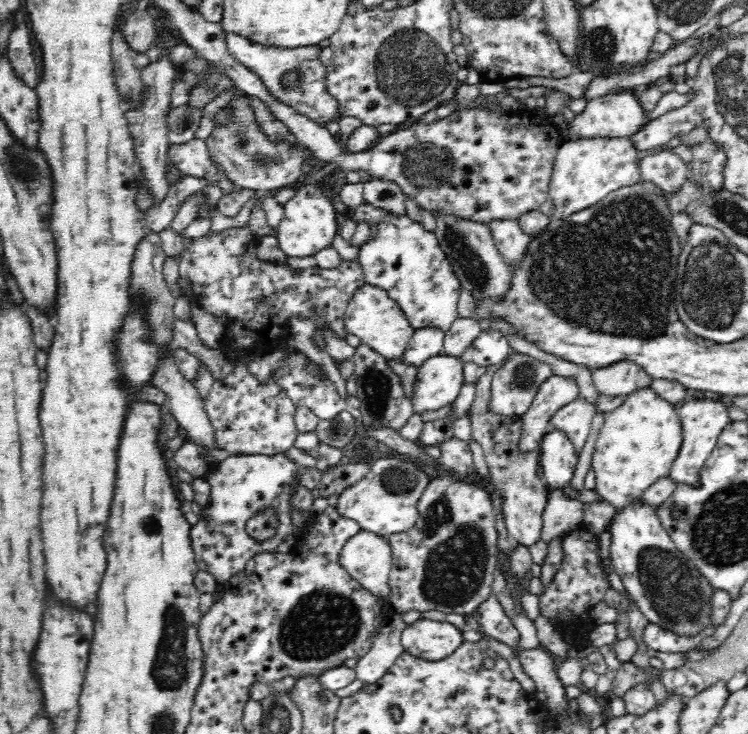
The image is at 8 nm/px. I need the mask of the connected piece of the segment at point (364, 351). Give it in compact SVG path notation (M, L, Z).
M366 344L355 348L354 356L349 359L354 362L354 380L358 384L356 396L360 401L362 423L372 428L390 427L396 430L403 427L415 412L411 398L404 389L402 375L396 373L384 357L372 351Z

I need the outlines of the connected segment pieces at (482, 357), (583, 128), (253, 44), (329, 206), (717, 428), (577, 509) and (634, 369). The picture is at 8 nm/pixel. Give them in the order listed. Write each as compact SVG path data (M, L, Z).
M490 328L479 333L478 338L470 344L461 359L488 368L501 365L512 353L512 350L510 340L500 330Z
M618 92L616 94L606 95L604 97L594 98L587 102L587 106L578 114L568 128L559 130L560 135L566 141L584 141L597 139L626 139L638 135L646 124L652 123L653 120L647 116L642 109L638 98L632 92Z
M236 33L226 34L226 46L234 58L254 72L272 99L294 109L318 126L342 121L340 102L329 90L327 77L329 67L320 60L321 47L309 44L303 47L284 48L265 45Z
M317 185L301 186L292 199L284 204L284 218L276 228L277 245L292 260L313 256L321 248L332 244L338 230L337 215L332 200Z
M703 394L700 398L687 399L677 408L682 427L680 452L669 470L670 480L678 484L694 484L699 479L705 460L714 450L722 429L730 424L724 398Z
M564 491L550 492L541 514L541 539L549 543L583 527L585 511L584 500L570 497Z
M628 361L615 362L606 368L589 369L589 372L597 392L610 397L650 388L654 380L640 366Z

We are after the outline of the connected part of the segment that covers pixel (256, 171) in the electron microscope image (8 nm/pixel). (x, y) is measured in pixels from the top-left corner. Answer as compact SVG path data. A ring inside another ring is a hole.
M238 92L230 103L240 116L235 116L233 124L214 129L207 139L210 159L214 165L221 167L222 172L236 187L250 190L276 192L279 188L286 188L298 182L302 176L303 158L298 149L290 149L288 145L276 144L266 139L255 122L251 122L250 103L244 92ZM245 137L247 146L240 146L239 140Z

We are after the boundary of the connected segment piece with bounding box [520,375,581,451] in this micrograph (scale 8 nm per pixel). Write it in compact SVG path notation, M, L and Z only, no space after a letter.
M552 375L538 390L528 412L520 416L522 420L522 451L531 451L539 444L539 438L548 432L549 416L565 404L581 397L580 384L574 376Z

